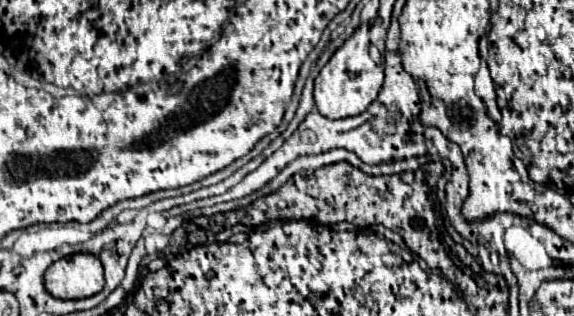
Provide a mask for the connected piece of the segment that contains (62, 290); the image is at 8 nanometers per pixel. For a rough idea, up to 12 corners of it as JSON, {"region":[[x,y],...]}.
{"region":[[71,254],[45,272],[49,294],[89,298],[105,286],[95,254]]}

